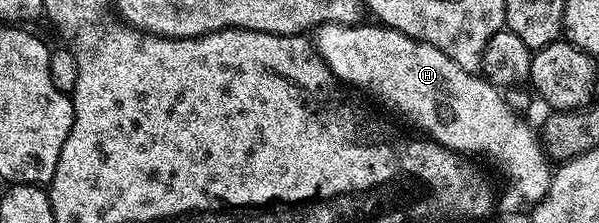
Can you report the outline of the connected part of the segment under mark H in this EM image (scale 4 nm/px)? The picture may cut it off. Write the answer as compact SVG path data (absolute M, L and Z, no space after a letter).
M326 23L317 28L316 46L322 59L332 69L334 78L343 84L351 83L370 95L375 95L382 103L395 107L406 119L411 119L419 127L423 136L434 142L461 151L470 157L487 155L495 159L506 170L508 178L514 182L514 187L527 199L530 205L538 203L548 193L552 178L552 167L547 161L545 152L537 134L530 132L530 127L506 104L506 99L499 88L493 87L481 74L465 71L452 61L440 49L418 39L408 37L399 31L393 31L385 25L339 25Z

